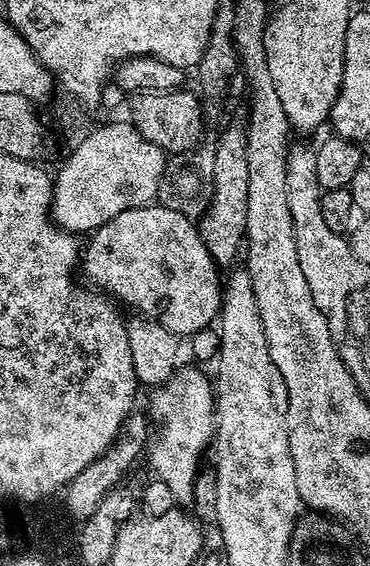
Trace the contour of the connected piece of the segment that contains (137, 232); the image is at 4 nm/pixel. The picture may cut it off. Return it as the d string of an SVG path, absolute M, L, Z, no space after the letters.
M157 203L141 205L120 211L116 219L104 223L89 234L87 241L90 242L87 245L85 242L80 253L80 273L83 278L87 277L85 280L95 290L117 299L123 306L126 304L128 308L134 309L130 311L135 314L160 323L182 339L215 324L222 310L224 277L218 274L220 266L212 259L208 247L204 247L198 226L191 218L180 215L180 211L168 211L168 207Z

